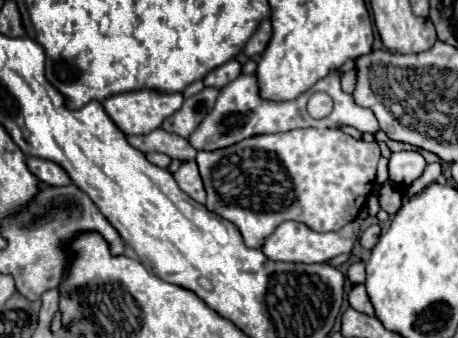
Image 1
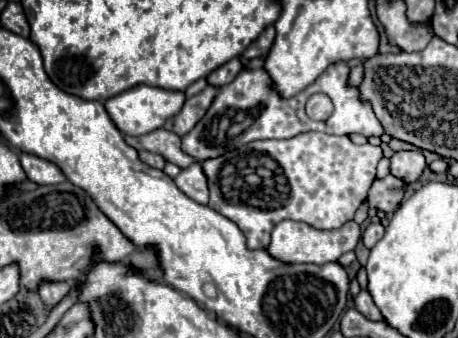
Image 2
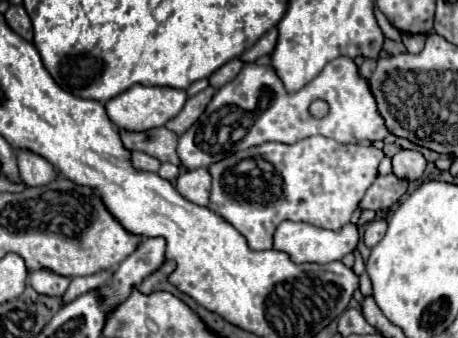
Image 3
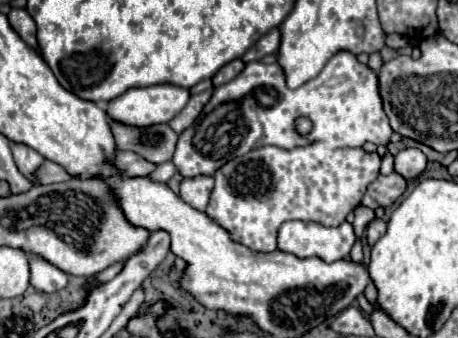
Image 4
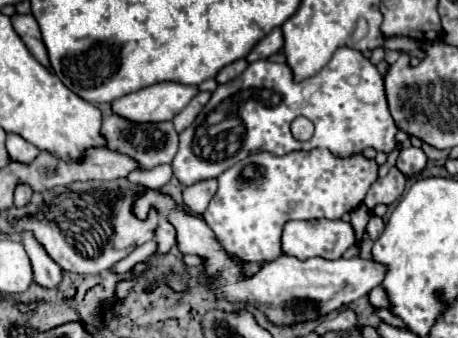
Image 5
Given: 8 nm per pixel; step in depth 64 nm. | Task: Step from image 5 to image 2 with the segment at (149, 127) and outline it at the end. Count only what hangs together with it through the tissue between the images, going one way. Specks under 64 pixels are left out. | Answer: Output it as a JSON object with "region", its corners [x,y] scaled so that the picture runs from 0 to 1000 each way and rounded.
{"region":[[[345,379],[336,391],[301,402],[301,408],[297,402],[275,402],[275,420],[288,438],[314,438],[323,450],[349,456],[367,479],[389,485],[393,497],[406,497],[406,491],[415,491],[424,479],[424,467],[393,438],[393,402],[384,402],[380,391],[367,391],[358,379]]]}

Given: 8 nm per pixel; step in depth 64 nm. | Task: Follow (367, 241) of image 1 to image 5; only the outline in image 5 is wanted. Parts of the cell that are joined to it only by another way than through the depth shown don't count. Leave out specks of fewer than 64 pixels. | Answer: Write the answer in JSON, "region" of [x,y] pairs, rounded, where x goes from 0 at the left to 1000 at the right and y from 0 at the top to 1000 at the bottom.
{"region":[[[812,639],[812,645],[808,645],[808,657],[803,657],[803,669],[799,669],[799,686],[803,686],[808,710],[825,710],[825,704],[830,704],[830,692],[838,686],[838,675],[843,675],[838,651],[834,651],[834,645],[825,645],[825,639]]]}

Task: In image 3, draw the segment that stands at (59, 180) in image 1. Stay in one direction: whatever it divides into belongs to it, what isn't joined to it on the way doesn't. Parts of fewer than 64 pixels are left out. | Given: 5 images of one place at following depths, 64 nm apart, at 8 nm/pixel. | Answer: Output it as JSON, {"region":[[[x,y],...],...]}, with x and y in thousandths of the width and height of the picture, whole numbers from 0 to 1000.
{"region":[[[39,444],[35,473],[39,473],[44,527],[61,550],[96,550],[96,544],[109,544],[122,527],[131,527],[122,497],[114,497],[114,485],[105,485],[105,473],[96,473],[92,462],[79,462],[74,450],[44,450]]]}

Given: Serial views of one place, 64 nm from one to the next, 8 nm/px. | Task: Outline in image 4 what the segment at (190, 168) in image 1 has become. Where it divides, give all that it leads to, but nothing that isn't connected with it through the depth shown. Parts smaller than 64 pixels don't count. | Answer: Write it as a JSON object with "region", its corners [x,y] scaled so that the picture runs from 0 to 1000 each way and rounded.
{"region":[[[424,521],[424,527],[402,527],[393,538],[393,586],[424,609],[428,621],[450,621],[459,568],[467,556],[467,527],[463,521]]]}

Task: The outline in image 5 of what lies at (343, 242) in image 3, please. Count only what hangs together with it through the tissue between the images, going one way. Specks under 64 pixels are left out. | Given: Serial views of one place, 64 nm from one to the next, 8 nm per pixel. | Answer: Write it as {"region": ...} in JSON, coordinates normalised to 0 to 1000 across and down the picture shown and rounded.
{"region":[[[751,651],[624,657],[616,680],[616,746],[655,769],[699,757],[712,769],[747,763],[773,722],[773,680]]]}

